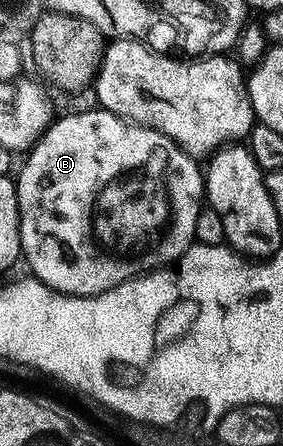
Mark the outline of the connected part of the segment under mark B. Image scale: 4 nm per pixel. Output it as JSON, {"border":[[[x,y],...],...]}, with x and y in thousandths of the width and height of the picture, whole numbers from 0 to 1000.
{"border":[[[336,240],[336,251],[290,251],[279,260],[219,260],[194,278],[180,276],[163,294],[134,309],[131,325],[102,334],[92,370],[78,388],[57,395],[64,424],[64,513],[78,545],[78,574],[85,592],[110,601],[117,626],[148,630],[201,655],[230,655],[237,664],[346,664],[360,655],[424,641],[445,628],[498,619],[562,596],[583,594],[601,572],[618,572],[611,547],[643,538],[643,520],[629,511],[601,511],[587,520],[587,502],[657,502],[678,507],[693,498],[707,466],[700,457],[703,433],[721,422],[721,386],[689,352],[643,339],[611,314],[594,312],[576,296],[544,287],[505,287],[413,260],[406,251],[378,251],[371,242]]]}

